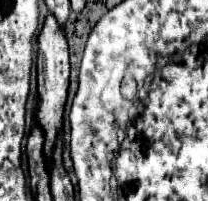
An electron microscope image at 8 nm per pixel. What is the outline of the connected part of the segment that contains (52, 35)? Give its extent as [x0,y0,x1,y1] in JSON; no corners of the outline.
[37,16,69,160]

